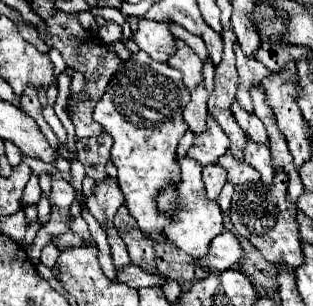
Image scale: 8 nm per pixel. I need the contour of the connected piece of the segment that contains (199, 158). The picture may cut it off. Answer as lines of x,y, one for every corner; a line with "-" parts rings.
210,120
206,128
206,134
202,134
202,138
194,138
194,146
188,150
188,156
202,168
218,164
218,158
230,148
230,140
214,120

